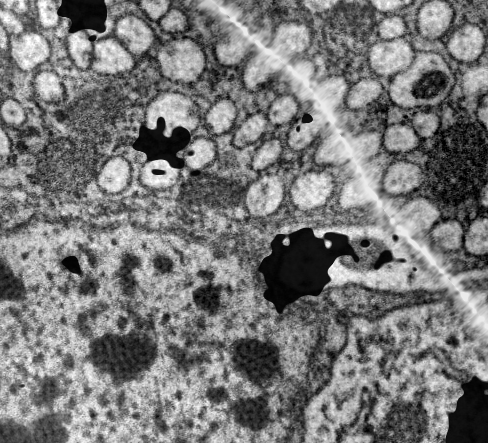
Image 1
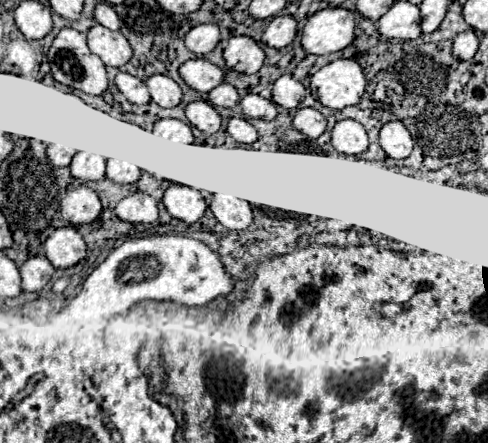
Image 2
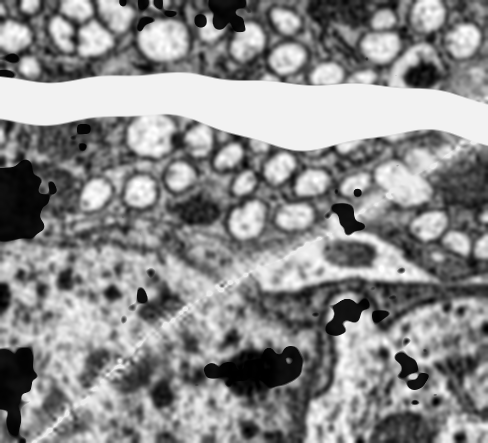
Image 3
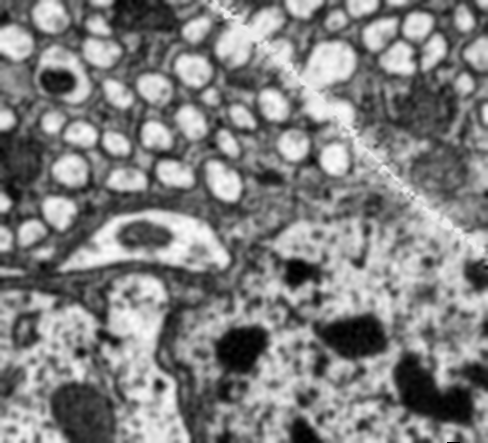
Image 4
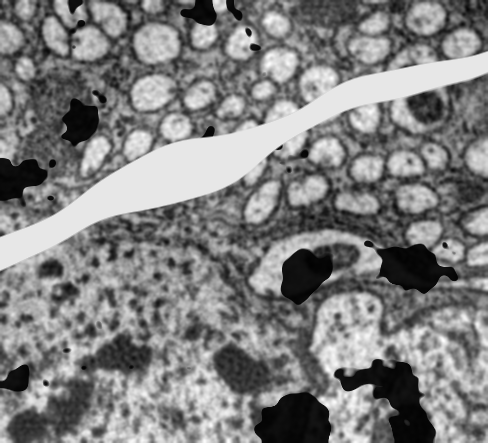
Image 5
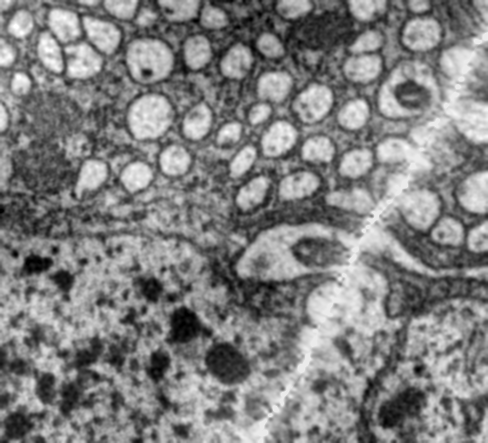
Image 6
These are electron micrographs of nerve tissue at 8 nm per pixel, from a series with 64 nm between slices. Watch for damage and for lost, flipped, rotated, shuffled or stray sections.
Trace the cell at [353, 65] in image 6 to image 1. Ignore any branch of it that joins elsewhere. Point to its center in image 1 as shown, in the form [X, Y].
[386, 59]

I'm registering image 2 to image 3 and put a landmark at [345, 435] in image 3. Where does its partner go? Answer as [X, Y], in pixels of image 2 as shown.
[132, 442]

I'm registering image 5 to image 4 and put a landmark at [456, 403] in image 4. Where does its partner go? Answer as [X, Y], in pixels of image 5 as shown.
[28, 423]

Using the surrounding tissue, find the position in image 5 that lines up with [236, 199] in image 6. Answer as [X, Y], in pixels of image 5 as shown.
[247, 208]

